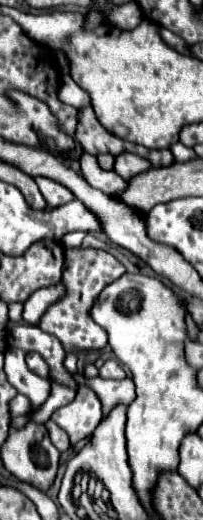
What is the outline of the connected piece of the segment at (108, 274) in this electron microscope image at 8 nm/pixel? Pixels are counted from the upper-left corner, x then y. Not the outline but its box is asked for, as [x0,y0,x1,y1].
[41,247,125,353]

